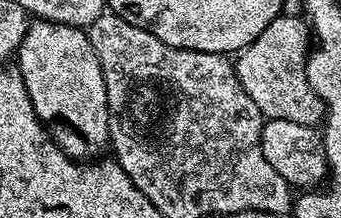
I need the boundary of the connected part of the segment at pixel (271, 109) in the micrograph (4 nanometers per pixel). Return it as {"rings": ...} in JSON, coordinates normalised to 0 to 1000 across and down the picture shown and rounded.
{"rings":[[[891,73],[812,78],[730,211],[689,261],[689,312],[713,417],[748,454],[748,491],[783,546],[842,546],[921,583],[944,569],[953,477],[924,436],[894,339],[912,220],[912,119]]]}

